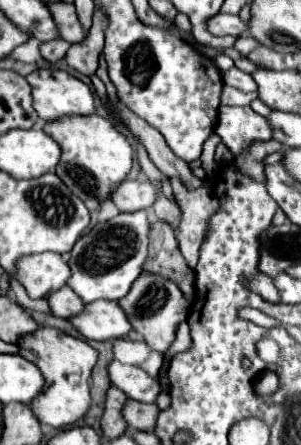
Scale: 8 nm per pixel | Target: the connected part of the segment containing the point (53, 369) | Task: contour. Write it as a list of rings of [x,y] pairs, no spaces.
[[[40,327],[34,335],[22,337],[18,347],[20,355],[38,365],[38,369],[46,379],[42,393],[38,395],[38,399],[32,401],[32,409],[40,419],[40,423],[58,429],[74,425],[78,419],[82,419],[92,405],[90,379],[92,379],[92,369],[98,361],[98,351],[90,347],[86,341],[70,337],[52,327]]]

